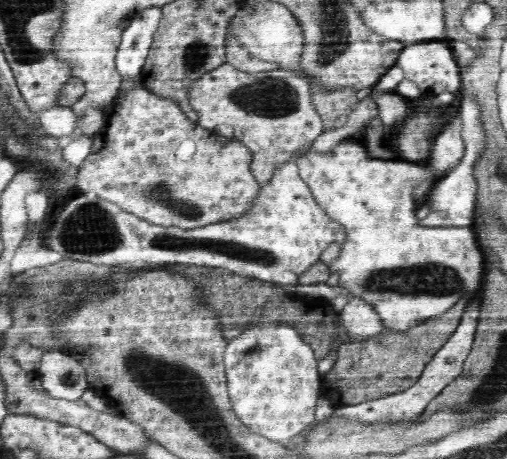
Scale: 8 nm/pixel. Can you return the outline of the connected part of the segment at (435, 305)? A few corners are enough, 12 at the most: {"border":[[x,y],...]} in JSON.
{"border":[[462,118],[424,162],[367,158],[353,136],[294,159],[347,230],[328,264],[384,328],[481,287],[470,227],[416,200],[463,159]]}

